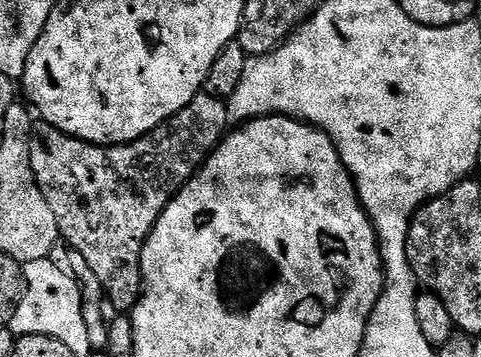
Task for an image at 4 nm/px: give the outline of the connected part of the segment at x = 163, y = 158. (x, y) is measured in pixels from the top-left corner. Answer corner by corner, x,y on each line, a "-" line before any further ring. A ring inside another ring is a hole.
198,94
171,118
151,130
146,136
126,144
89,144
74,136
68,136
38,119
31,130
31,170
37,179
51,214
55,214
57,231
69,248
79,250
87,266
99,278
101,292
109,295
109,304
117,314
132,313
141,297
141,255
143,246
157,224
163,210
172,202
178,190
193,177
205,162
205,157
221,143
230,127
231,108
222,97

